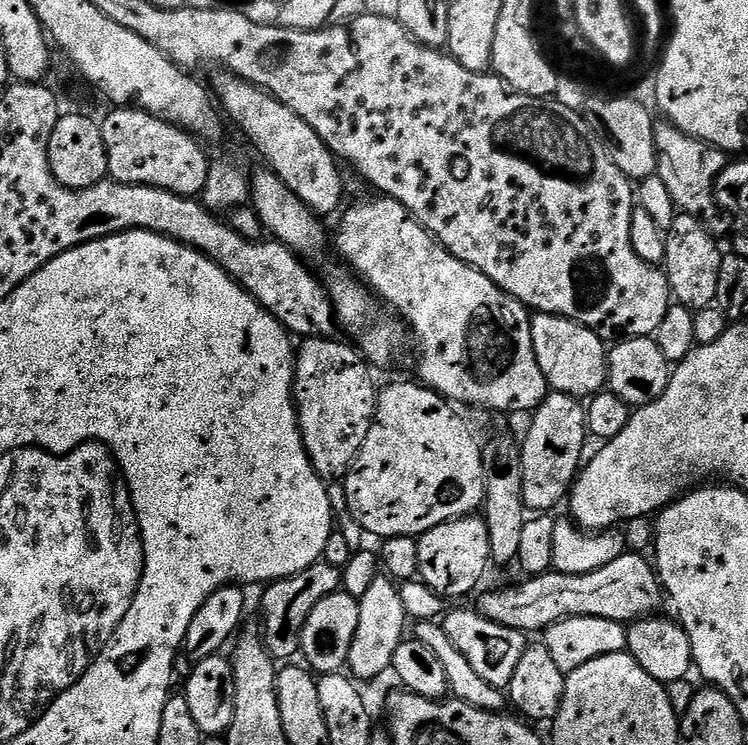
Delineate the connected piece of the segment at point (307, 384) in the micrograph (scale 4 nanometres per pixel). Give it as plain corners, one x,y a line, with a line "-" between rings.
308,338
301,344
296,352
294,389
300,433
317,474
326,482
340,482
362,450
366,434
370,434
378,384
372,381
373,369
353,345
352,349
348,344
339,344
336,338

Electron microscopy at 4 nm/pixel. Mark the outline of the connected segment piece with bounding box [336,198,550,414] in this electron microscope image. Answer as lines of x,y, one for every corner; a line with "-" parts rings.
376,198
380,200
364,200
361,204
356,204
340,220
340,233
336,236
336,248
345,256
347,267
351,269
357,277
363,279
364,283
372,289
373,293
385,305
393,304
402,317
403,323
407,325
416,335
416,344
420,347
420,357
416,360
416,372
419,383
429,387
433,392
439,392
445,400
455,402
457,405
469,404
472,408
485,408
488,412
525,412
531,413
548,396
550,391
546,378
538,366
538,358
534,354
534,342
532,341
532,316
529,309
525,308
519,300
515,300
508,293
503,292
497,284
490,282
490,278
483,276
476,268
471,268
469,264
464,264
458,258
454,258
445,248
440,245
432,233
427,232
417,220
409,216
408,211
391,198

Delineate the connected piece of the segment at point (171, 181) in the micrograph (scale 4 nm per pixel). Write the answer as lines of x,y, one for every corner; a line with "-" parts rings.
116,108
100,124
100,133
108,147
108,176
120,184
141,184
151,188
170,190
179,196
199,197
206,186
210,156
204,153
205,145
190,132
176,124
158,119
137,108

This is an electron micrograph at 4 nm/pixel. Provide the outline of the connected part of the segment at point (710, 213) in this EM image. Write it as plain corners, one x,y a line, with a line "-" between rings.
667,122
656,124
654,130
656,143
656,166
670,198
674,198
677,209
689,216
698,216
705,222
712,222
718,213
716,203
716,180
728,167
730,160
719,148
699,140
697,136
686,134
678,126

